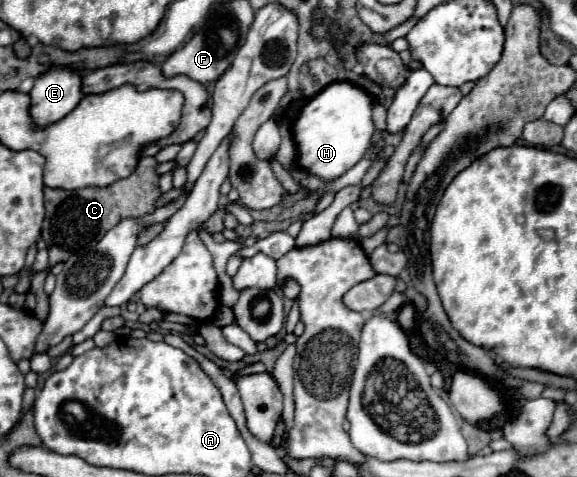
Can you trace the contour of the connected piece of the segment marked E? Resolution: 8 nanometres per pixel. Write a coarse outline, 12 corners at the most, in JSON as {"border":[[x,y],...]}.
{"border":[[52,66],[36,78],[36,126],[58,122],[82,100],[82,76]]}

